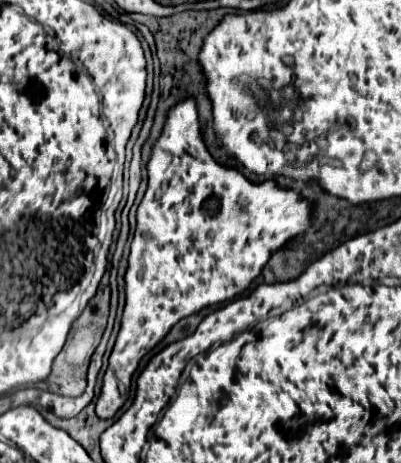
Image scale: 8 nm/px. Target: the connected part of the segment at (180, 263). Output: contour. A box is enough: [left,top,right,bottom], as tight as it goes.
[96,97,314,419]

